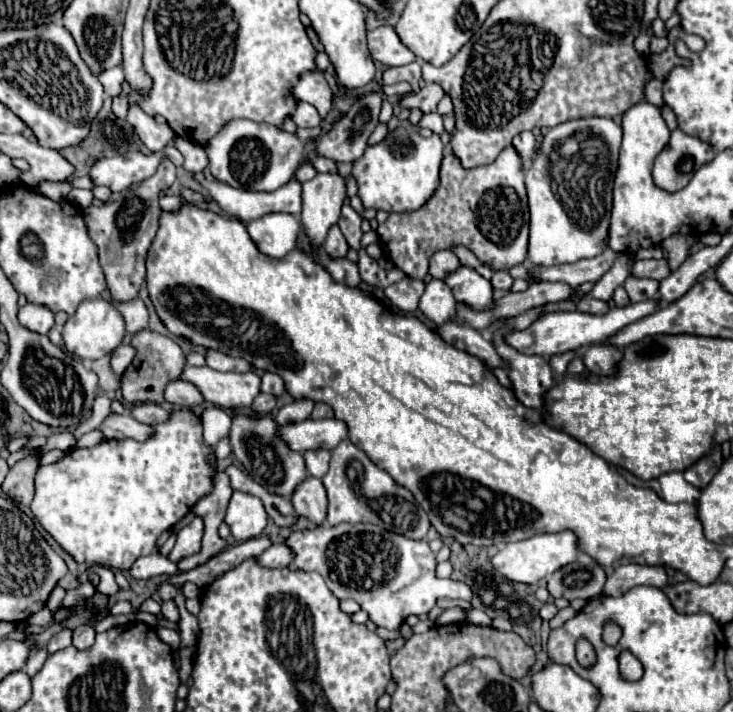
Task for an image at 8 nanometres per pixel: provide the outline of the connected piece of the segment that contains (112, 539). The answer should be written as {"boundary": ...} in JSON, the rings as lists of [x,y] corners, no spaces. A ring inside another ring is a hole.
{"boundary":[[[180,409],[172,411],[172,417],[162,425],[154,425],[154,429],[156,435],[144,443],[136,443],[134,439],[104,439],[90,449],[70,449],[58,463],[40,465],[36,473],[36,495],[30,509],[56,543],[78,563],[110,565],[110,569],[120,571],[130,569],[138,557],[156,551],[160,533],[176,525],[198,499],[212,491],[214,469],[208,465],[212,449],[202,441],[200,419],[192,411]]]}

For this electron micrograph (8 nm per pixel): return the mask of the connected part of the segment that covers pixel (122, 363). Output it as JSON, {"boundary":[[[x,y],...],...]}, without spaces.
{"boundary":[[[122,343],[120,347],[116,347],[116,351],[112,353],[112,359],[110,359],[110,367],[112,367],[112,371],[114,371],[116,375],[122,375],[122,373],[126,371],[128,363],[132,361],[134,353],[136,353],[136,351],[132,351],[132,347],[126,345],[126,343]]]}

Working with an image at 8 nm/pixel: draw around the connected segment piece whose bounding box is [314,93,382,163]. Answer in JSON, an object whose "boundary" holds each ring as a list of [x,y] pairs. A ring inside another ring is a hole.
{"boundary":[[[364,93],[360,95],[354,105],[350,107],[350,111],[328,131],[324,133],[316,147],[314,147],[314,153],[320,155],[320,157],[328,157],[336,163],[352,163],[356,159],[360,159],[366,151],[366,141],[368,137],[372,135],[372,131],[376,129],[378,125],[378,113],[380,113],[380,105],[382,105],[382,95],[380,93]]]}

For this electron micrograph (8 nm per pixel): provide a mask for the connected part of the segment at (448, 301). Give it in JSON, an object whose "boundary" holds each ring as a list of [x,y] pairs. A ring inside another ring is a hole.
{"boundary":[[[432,279],[426,285],[426,291],[420,297],[418,309],[436,325],[442,325],[446,321],[458,321],[456,299],[454,299],[450,287],[440,279]]]}

